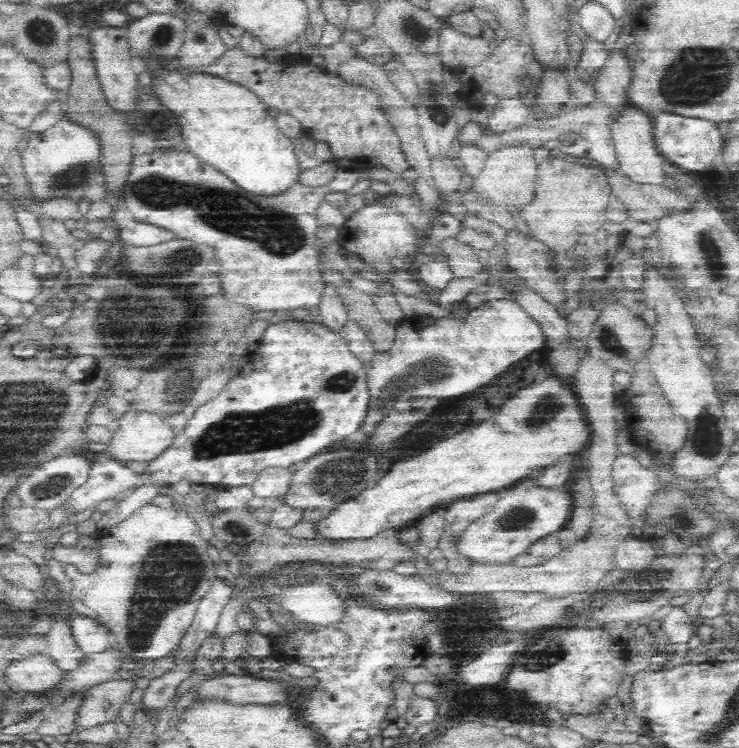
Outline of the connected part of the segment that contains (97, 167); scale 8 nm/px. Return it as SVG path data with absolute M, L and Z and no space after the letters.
M65 116L54 126L43 131L32 131L27 135L27 147L20 152L22 170L24 170L26 183L28 183L28 199L35 203L54 200L54 198L66 198L66 200L76 202L90 200L88 204L92 205L102 202L108 196L109 179L104 173L104 145L94 127Z

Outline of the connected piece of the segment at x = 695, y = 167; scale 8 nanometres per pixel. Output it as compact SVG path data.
M666 114L654 118L656 148L664 159L684 172L700 173L716 168L723 140L715 122Z

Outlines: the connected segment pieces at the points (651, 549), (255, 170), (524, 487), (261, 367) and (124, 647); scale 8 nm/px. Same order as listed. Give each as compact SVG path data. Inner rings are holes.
M631 538L624 542L616 552L616 568L619 572L629 572L634 575L637 571L648 568L660 557L661 552L653 542Z
M173 61L164 71L157 71L155 86L150 91L158 94L164 105L178 115L182 127L182 147L196 155L200 162L212 165L232 183L250 194L272 198L292 190L301 176L300 160L294 155L292 139L280 131L275 117L270 116L267 108L262 106L263 103L249 88L199 71L178 70L177 67Z
M526 478L520 481L516 488L508 491L500 500L501 502L494 509L489 510L485 516L480 517L472 524L468 524L468 528L464 529L464 532L461 532L460 536L454 540L456 555L465 558L472 565L512 563L512 558L523 554L532 545L532 542L562 530L570 521L572 500L565 489L548 490L547 488L538 488L531 479Z
M311 318L306 321L302 320L283 320L280 324L272 324L266 328L266 332L261 334L262 340L257 345L258 348L252 350L252 356L248 354L248 360L252 362L250 364L250 372L244 374L244 376L236 376L232 378L226 388L222 390L222 394L217 394L216 398L213 398L208 404L203 404L200 408L196 409L194 416L190 417L188 424L186 424L182 433L175 436L175 440L171 447L168 447L158 458L152 459L150 462L145 462L142 469L135 471L123 465L120 461L110 456L108 452L102 452L94 456L94 460L90 463L89 477L87 481L79 486L73 493L66 507L71 508L73 513L80 513L83 510L87 511L92 508L96 508L102 500L113 499L120 492L126 492L126 490L136 490L142 488L142 486L162 486L162 484L173 485L176 482L186 479L191 484L198 485L212 485L217 488L234 488L238 486L252 486L252 483L256 480L257 476L265 468L288 468L290 465L295 465L296 462L302 462L307 458L312 458L328 452L332 447L336 448L342 446L342 440L347 440L350 434L354 434L356 430L361 430L364 423L364 418L368 414L368 406L370 403L370 388L368 388L368 371L355 354L350 354L346 348L346 342L343 335L336 334L331 330L328 330L324 325L320 323L312 323Z
M145 505L117 526L98 530L95 534L98 539L96 570L80 572L72 564L64 568L72 581L74 596L100 616L122 655L130 658L134 665L128 678L117 676L90 687L78 712L76 732L119 718L138 680L145 677L142 670L154 667L177 652L202 598L220 580L214 560L208 555L209 542L202 539L191 513L185 505L166 508ZM134 594L140 594L142 600L134 600Z

